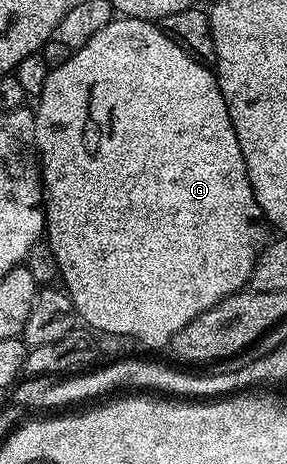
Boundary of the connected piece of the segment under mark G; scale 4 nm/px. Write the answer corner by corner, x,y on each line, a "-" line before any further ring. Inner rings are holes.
114,17
110,22
103,26
91,39
81,48
74,50
67,61
63,61
63,65
52,68
47,77
47,85
43,85
43,93
36,96
35,110
33,111
33,120
35,121
35,141
39,152
39,162
41,164
41,182
43,184
43,206
45,209
45,235
51,250
53,250
53,260
57,263
56,274
59,276
60,282
63,284
64,290
68,291
71,301
77,310
78,320
89,327
94,327
97,331
102,331
105,335
121,335
126,340
130,340
131,336
138,335
139,339
145,339
142,348
153,349
154,347
168,348
172,344
175,333
179,333
179,329
183,329
183,325
187,325
195,317
199,317
207,309
211,309
219,301
223,301
229,295
236,295
248,284
253,266
257,264
257,258
261,255
263,248
266,246
265,227
267,228
267,220
262,215
259,205
255,201
255,193
251,189
251,181
247,177
247,165
243,153
239,149
239,137
235,133
235,125
231,121
231,113
227,109
227,101
223,97
223,93
217,84
217,76
210,68
204,67
199,61
195,61
191,57
187,57
187,53
183,53
183,49
179,49
179,45
175,45
175,41
171,41
171,37
167,37
167,33
163,33
160,26
156,22
148,19
130,19
128,17

